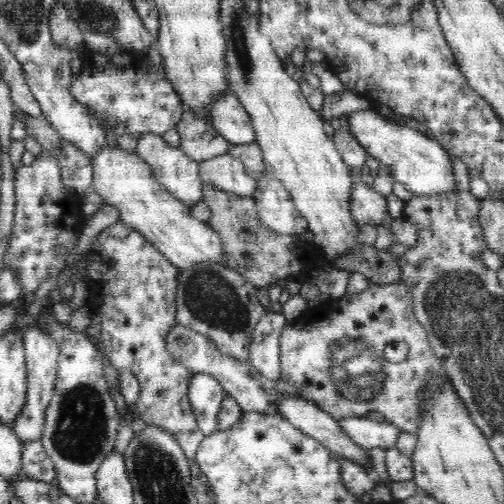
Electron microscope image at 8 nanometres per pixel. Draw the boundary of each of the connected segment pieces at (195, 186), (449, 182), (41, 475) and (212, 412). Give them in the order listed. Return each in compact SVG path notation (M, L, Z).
M142 134L137 140L137 152L152 167L153 177L178 200L188 206L202 201L203 184L199 175L199 162L182 152L182 149L170 146L161 135Z
M372 109L351 113L342 121L350 125L350 131L366 149L366 153L378 159L386 169L389 168L395 182L403 184L413 195L432 196L454 192L456 179L451 154L431 136L405 125L396 125Z
M41 440L23 443L23 473L30 479L51 483L57 478L53 461L48 457Z
M204 372L195 373L188 386L188 399L198 427L205 436L216 434L219 431L218 414L226 391L214 376Z

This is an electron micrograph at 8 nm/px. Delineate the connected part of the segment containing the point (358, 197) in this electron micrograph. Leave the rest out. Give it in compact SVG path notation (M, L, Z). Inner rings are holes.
M360 180L352 186L350 211L352 211L352 219L357 224L380 226L380 224L387 224L389 219L386 197Z

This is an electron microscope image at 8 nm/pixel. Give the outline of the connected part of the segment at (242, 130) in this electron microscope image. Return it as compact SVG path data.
M224 92L209 111L214 128L232 145L256 143L254 125L234 92Z

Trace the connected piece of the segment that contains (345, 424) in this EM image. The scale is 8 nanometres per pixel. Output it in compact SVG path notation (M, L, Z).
M366 417L339 419L338 424L344 433L368 452L373 448L388 449L396 447L400 430L392 421L377 422Z

